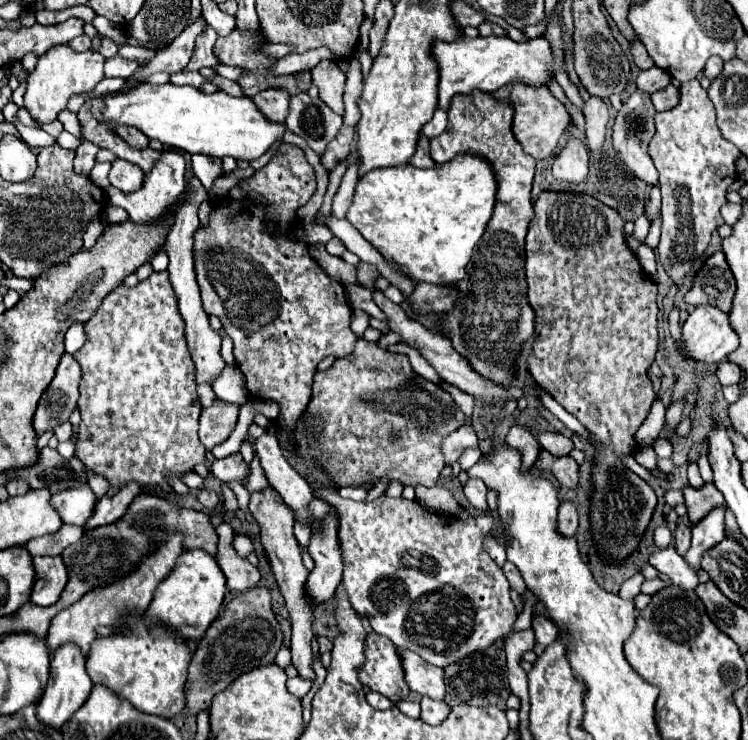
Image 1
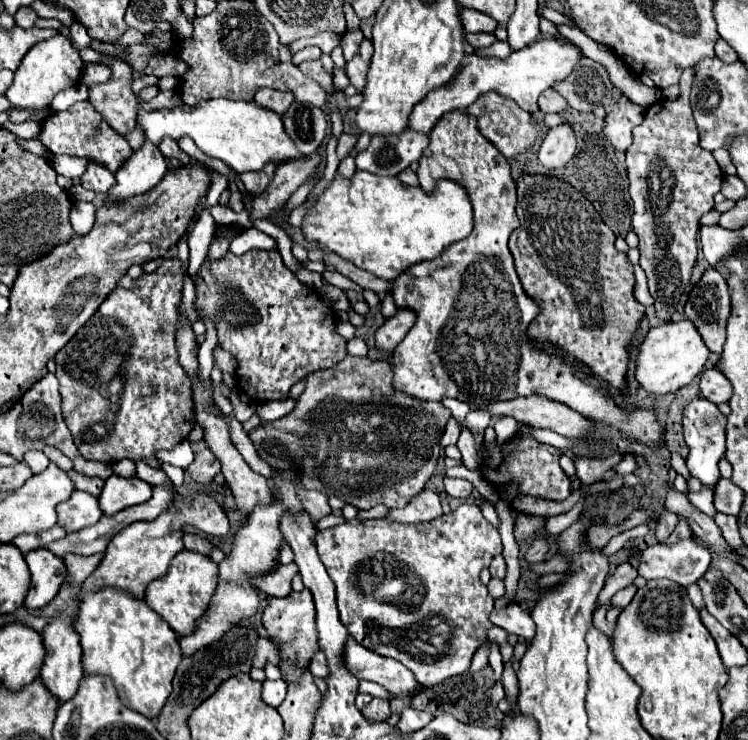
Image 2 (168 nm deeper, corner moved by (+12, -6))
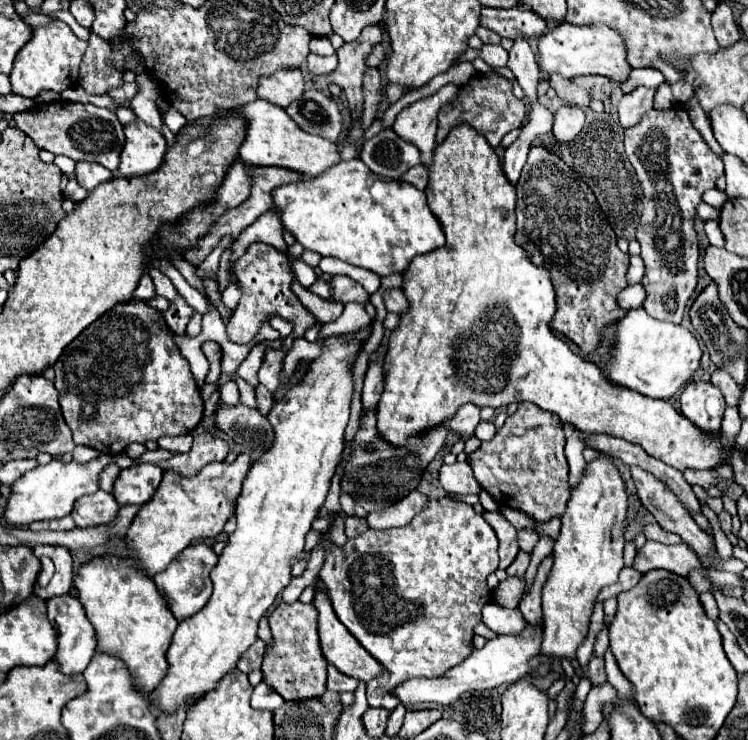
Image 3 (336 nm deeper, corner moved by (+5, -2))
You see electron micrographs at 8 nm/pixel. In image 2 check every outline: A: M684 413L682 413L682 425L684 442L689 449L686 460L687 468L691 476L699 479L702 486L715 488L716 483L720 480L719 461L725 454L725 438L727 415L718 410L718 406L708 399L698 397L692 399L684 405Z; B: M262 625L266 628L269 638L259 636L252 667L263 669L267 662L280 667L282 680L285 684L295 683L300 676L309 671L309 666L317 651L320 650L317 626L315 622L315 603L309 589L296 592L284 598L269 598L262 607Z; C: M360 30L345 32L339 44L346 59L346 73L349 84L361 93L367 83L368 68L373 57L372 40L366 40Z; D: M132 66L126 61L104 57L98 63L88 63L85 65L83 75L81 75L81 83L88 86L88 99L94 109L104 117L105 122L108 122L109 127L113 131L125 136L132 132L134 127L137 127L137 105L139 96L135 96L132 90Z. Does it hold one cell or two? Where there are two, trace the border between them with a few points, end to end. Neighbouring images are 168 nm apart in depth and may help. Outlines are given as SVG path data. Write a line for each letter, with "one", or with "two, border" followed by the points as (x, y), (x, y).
A: one
B: two, border (269, 638), (278, 650), (278, 664)
C: two, border (365, 39), (359, 45), (355, 55), (347, 62)
D: two, border (97, 63), (106, 65), (109, 68), (109, 79), (105, 82), (88, 86)

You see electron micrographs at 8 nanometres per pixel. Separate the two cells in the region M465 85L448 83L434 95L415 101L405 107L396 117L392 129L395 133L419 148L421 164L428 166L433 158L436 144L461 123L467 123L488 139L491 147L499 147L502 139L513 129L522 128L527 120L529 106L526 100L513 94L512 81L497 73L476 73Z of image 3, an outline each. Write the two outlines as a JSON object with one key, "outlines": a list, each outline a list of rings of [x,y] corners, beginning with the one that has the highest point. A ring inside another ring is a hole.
{"outlines":[[[[476,73],[465,85],[453,104],[443,106],[438,116],[436,144],[444,141],[445,136],[461,123],[467,123],[488,139],[491,147],[499,147],[502,139],[513,129],[522,128],[527,120],[529,106],[526,100],[517,99],[513,94],[512,81],[497,73]]],[[[448,83],[434,95],[415,101],[397,115],[392,129],[408,143],[419,148],[421,164],[428,166],[432,161],[441,108],[453,104],[461,93],[461,88],[462,86]]]]}

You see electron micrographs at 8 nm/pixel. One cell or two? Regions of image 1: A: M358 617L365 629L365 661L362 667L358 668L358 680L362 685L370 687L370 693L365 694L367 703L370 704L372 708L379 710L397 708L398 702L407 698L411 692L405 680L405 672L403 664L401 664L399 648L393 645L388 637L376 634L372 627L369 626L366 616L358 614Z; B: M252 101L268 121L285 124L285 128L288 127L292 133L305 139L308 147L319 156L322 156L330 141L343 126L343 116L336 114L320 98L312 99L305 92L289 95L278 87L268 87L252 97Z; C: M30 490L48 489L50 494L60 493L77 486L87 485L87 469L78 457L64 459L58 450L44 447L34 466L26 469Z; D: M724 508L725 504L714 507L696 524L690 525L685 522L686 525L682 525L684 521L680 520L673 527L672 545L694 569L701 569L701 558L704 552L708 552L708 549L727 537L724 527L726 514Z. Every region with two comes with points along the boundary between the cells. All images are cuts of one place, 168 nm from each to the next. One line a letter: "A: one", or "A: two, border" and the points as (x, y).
A: two, border (370, 690), (376, 690), (397, 703)
B: two, border (290, 95), (288, 98), (287, 115), (284, 120), (285, 123)
C: one
D: two, border (691, 525), (690, 544), (683, 556)

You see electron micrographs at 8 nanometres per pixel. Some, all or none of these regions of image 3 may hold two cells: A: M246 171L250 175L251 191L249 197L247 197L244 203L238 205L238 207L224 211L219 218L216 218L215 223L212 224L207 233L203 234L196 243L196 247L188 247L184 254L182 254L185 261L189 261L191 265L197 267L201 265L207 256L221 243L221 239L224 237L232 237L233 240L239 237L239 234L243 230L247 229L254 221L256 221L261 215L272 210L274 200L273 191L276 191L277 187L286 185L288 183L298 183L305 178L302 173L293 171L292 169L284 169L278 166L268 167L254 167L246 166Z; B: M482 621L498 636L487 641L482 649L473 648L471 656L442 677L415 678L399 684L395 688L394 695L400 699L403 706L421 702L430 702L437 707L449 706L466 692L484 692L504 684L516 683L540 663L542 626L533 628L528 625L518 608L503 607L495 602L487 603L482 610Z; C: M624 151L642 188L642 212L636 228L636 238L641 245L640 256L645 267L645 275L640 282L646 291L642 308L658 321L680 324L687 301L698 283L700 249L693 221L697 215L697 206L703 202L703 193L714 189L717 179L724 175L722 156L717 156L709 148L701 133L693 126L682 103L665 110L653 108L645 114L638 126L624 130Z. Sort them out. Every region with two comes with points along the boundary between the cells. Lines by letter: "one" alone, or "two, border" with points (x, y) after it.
A: one
B: two, border (528, 625), (519, 634), (498, 635)
C: one

